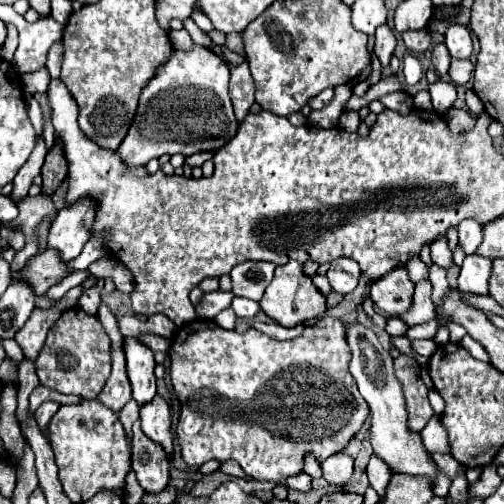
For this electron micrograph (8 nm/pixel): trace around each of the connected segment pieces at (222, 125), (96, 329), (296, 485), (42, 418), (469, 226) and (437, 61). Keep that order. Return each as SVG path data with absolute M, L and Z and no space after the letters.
M195 45L189 53L173 51L171 59L157 71L157 75L147 83L147 87L141 93L139 109L135 115L135 121L123 139L117 153L121 159L131 165L139 167L143 163L149 163L153 157L161 157L163 153L183 153L193 155L197 151L219 151L227 141L233 139L237 133L237 119L233 115L233 105L229 97L229 69L227 65L209 49Z
M81 307L63 311L63 317L49 329L45 347L41 349L35 369L41 385L55 389L65 395L79 395L83 399L95 399L105 387L105 381L111 373L109 357L109 337L103 331L103 325L97 317L89 317Z
M299 473L291 479L287 479L287 485L291 489L297 489L297 491L309 491L311 489L311 477L307 473Z
M45 401L45 403L41 403L41 407L35 411L35 419L39 421L39 427L41 427L43 433L45 433L45 429L47 429L49 419L57 413L57 409L59 409L59 403L55 403L55 401Z
M465 219L465 221L459 223L457 231L459 231L459 245L463 247L465 255L475 253L479 243L483 241L483 233L481 233L483 229L479 227L479 223L473 221L473 219Z
M437 43L433 47L433 65L435 65L435 71L439 73L439 77L447 79L447 69L449 69L449 61L451 61L451 55L445 47L445 43Z

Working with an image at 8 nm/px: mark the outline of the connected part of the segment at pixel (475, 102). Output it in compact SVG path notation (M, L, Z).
M467 90L465 96L466 105L470 112L478 115L484 110L483 103L473 90Z

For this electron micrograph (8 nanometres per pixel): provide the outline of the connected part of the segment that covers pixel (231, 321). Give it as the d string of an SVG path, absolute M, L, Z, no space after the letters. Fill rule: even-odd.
M225 309L225 311L221 311L217 317L215 317L215 323L219 325L219 327L223 327L223 329L235 329L235 321L237 321L237 317L235 317L235 313L231 311L231 309Z

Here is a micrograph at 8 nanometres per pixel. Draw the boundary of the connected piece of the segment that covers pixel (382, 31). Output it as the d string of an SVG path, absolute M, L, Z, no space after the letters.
M387 25L379 27L377 33L375 33L375 55L377 55L377 59L381 61L383 67L389 65L389 59L393 55L395 45L397 45L397 41L395 41L393 31Z

